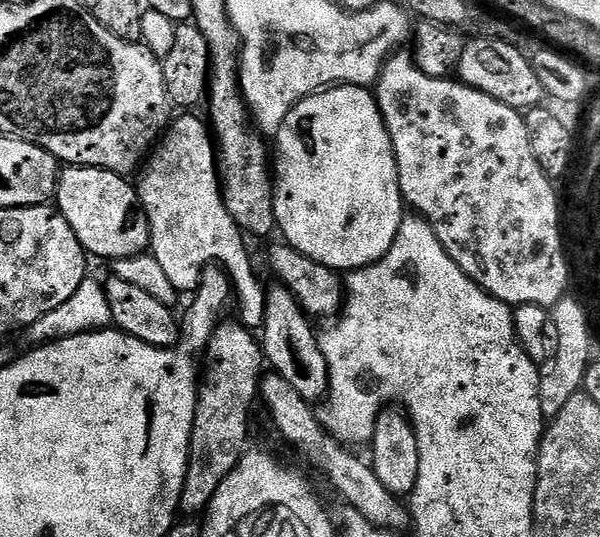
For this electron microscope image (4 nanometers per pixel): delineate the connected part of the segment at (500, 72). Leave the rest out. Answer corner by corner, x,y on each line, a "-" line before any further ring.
494,37
468,40
464,44
457,75
460,82
468,87
500,100
502,104
518,111
528,111
532,107
540,106
547,97
541,80
537,78
532,60
519,53
511,43

